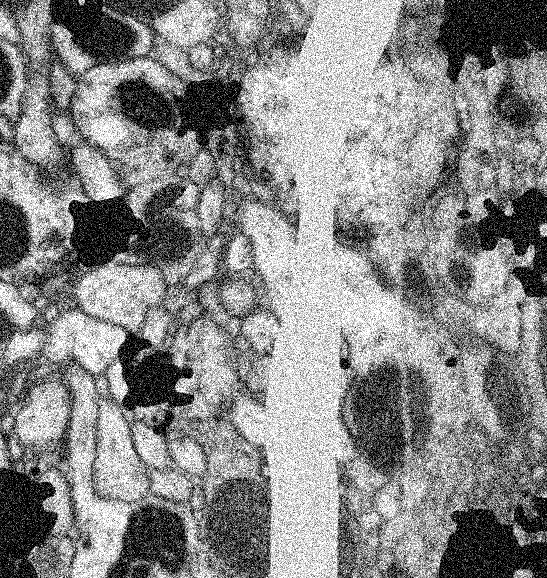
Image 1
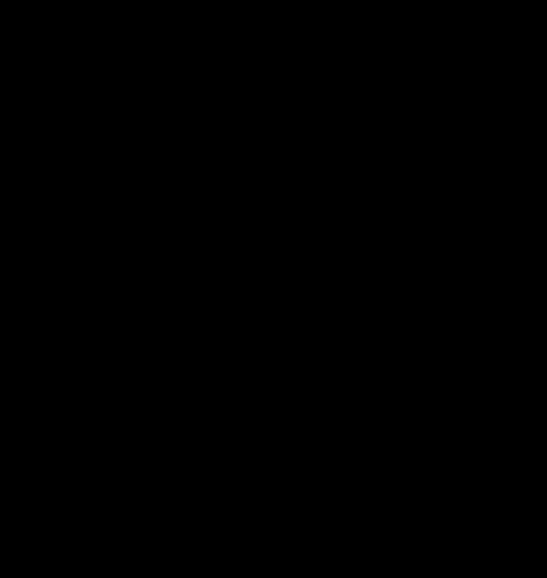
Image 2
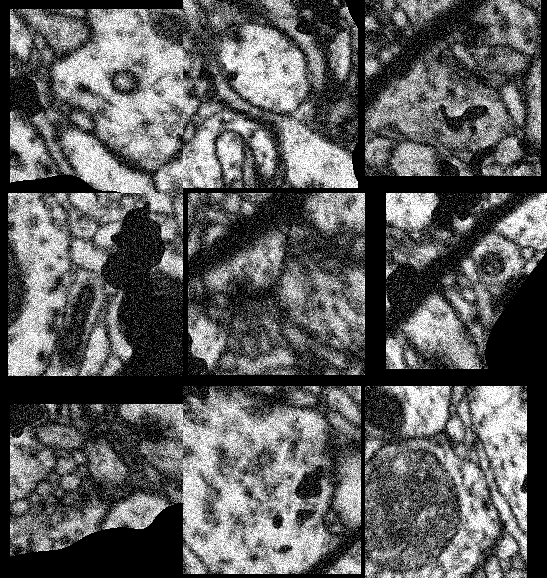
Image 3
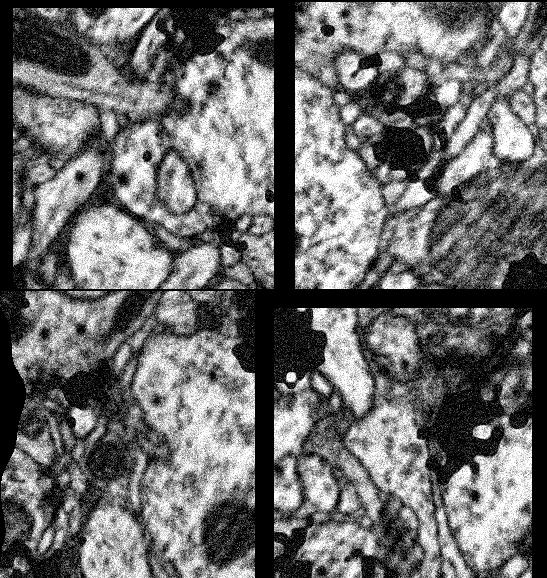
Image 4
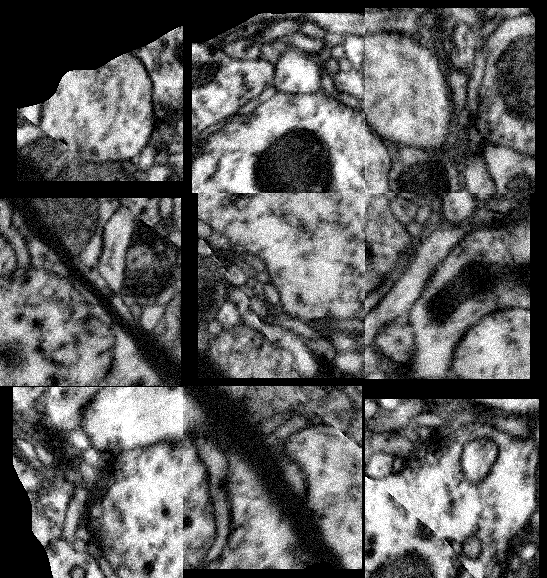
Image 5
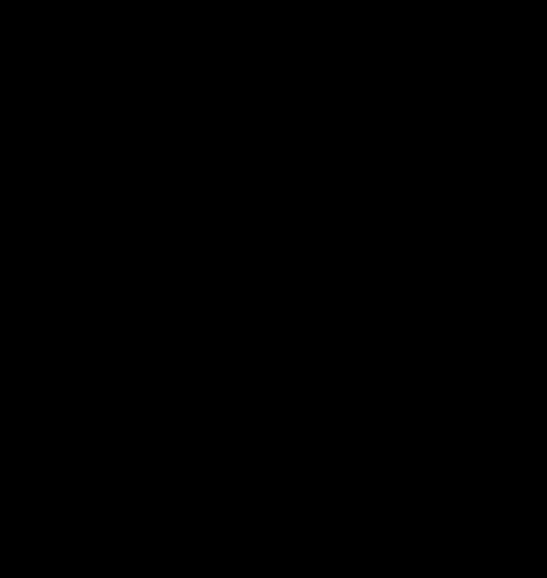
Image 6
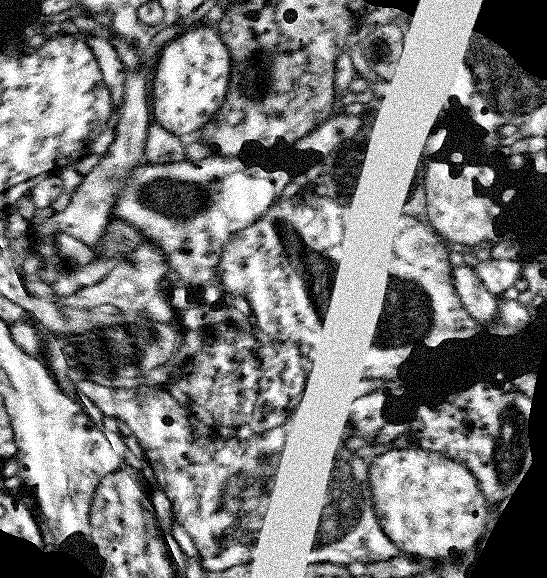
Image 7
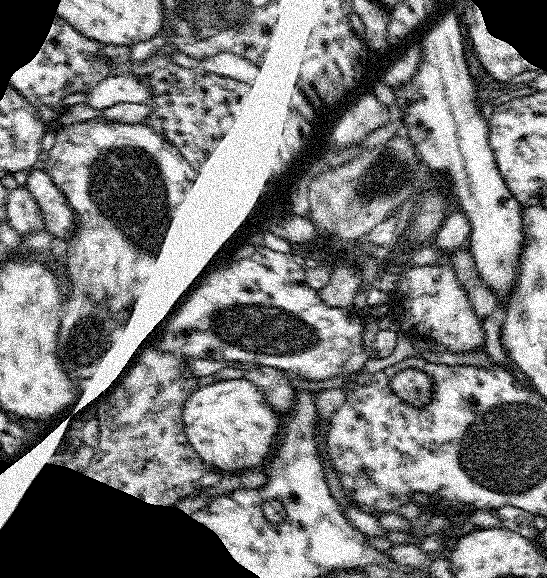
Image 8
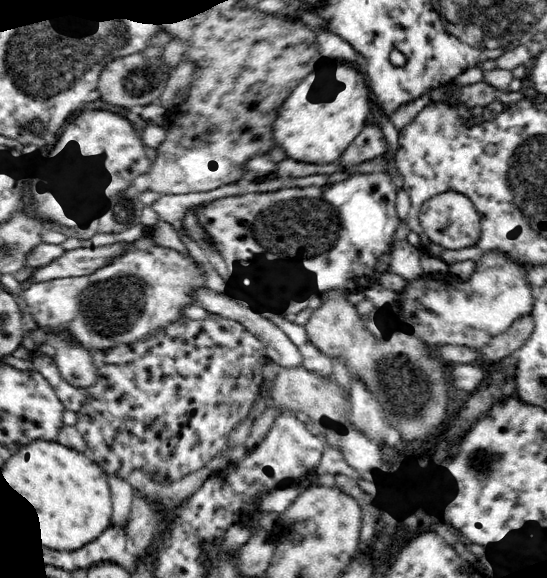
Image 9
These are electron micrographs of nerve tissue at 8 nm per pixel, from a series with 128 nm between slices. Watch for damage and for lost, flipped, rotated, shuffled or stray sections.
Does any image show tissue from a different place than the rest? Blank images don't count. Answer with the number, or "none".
1

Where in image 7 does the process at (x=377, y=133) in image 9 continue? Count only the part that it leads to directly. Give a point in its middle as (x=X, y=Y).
(x=165, y=147)

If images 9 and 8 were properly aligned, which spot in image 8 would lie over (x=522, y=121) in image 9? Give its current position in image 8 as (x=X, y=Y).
(x=470, y=496)

